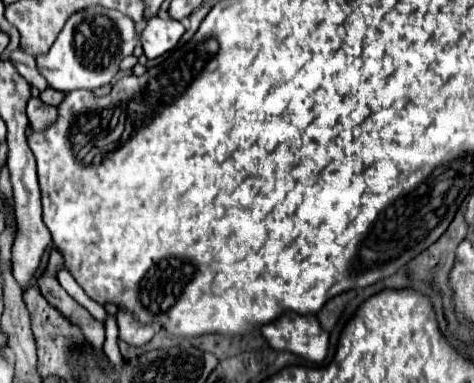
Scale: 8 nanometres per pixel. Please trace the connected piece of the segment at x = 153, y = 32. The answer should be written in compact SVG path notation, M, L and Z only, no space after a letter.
M152 17L140 35L144 55L148 59L156 59L164 55L166 51L176 47L182 35L184 35L184 25L180 21L174 21L174 19L164 21L160 17Z

